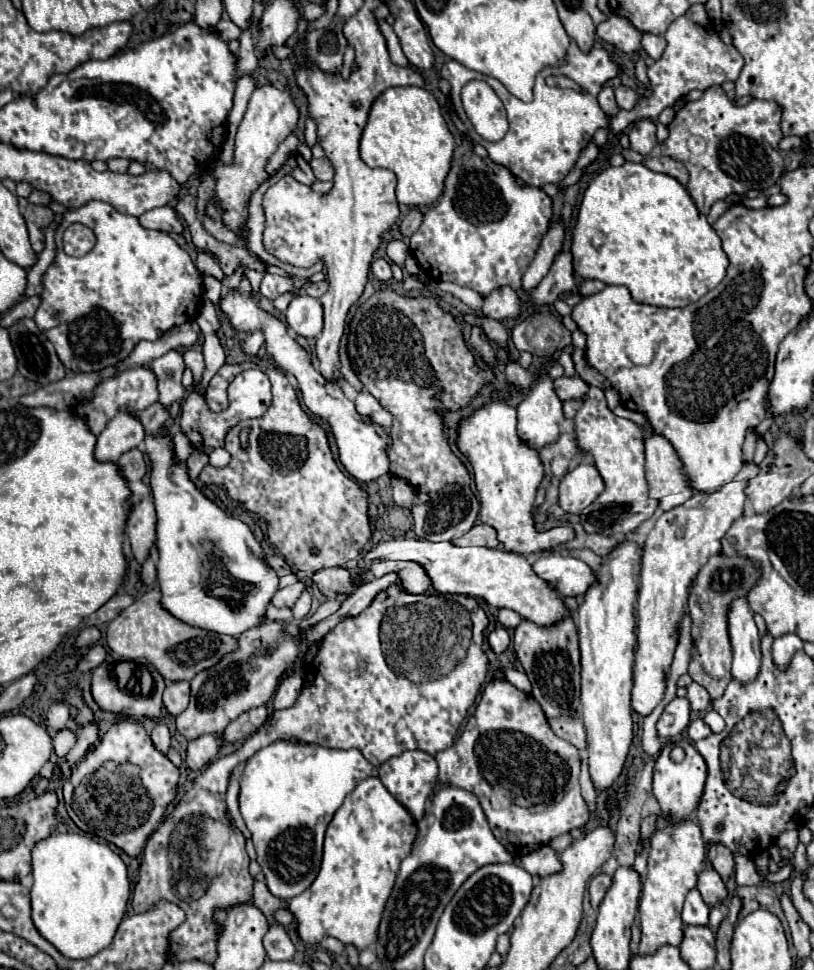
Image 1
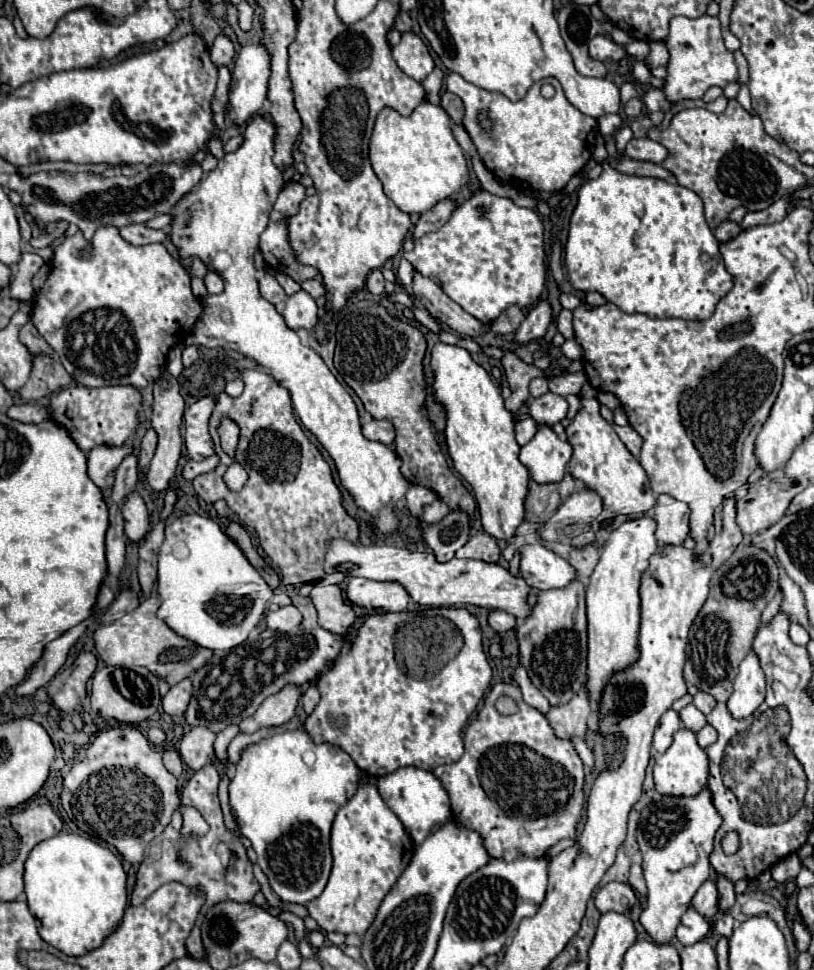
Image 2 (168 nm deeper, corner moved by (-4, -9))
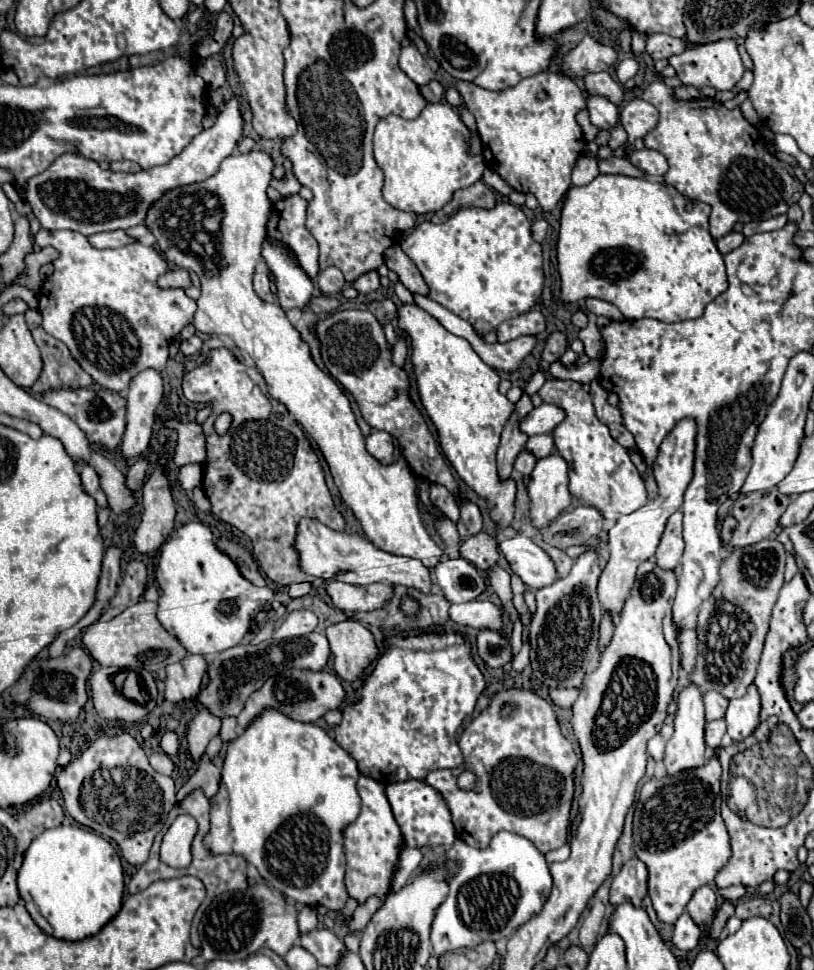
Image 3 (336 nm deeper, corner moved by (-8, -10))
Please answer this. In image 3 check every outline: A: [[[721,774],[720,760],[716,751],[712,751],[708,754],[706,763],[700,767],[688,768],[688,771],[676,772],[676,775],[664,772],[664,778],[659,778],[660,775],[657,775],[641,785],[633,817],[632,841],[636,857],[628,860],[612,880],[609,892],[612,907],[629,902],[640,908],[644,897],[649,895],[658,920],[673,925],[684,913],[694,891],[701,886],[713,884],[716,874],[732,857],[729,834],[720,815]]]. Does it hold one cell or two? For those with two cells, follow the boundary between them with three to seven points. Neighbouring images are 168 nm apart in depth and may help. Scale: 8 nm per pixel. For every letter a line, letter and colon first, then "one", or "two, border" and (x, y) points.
A: two, border (636, 857), (647, 869), (648, 894)

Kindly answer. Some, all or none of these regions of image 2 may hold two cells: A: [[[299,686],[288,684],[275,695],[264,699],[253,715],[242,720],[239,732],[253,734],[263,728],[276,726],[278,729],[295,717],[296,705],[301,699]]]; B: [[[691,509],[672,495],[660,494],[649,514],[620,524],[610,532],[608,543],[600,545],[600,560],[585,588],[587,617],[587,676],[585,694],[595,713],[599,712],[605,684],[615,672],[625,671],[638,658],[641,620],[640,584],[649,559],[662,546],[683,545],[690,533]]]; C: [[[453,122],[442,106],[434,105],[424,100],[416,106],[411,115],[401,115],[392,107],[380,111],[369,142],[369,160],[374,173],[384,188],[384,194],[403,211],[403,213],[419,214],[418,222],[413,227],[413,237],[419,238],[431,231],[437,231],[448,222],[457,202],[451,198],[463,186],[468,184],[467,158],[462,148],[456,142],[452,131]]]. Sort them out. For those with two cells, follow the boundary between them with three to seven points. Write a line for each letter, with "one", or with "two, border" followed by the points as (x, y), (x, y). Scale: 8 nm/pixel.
A: one
B: two, border (650, 513), (651, 518), (655, 522), (654, 535), (658, 548)
C: two, border (450, 198), (440, 200), (434, 206), (419, 214)

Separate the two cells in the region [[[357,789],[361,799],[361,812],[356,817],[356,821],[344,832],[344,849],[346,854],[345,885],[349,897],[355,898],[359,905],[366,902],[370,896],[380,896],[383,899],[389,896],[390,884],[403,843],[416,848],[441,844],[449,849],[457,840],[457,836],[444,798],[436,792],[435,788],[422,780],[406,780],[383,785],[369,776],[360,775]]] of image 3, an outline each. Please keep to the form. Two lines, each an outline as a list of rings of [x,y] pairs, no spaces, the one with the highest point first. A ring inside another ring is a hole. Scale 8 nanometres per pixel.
[[[360,775],[357,789],[361,799],[361,812],[356,821],[344,832],[346,854],[345,885],[349,897],[355,898],[358,905],[370,896],[387,898],[396,862],[403,845],[402,832],[396,823],[392,807],[386,797],[385,785],[369,776]]]
[[[406,780],[385,785],[386,797],[402,832],[403,843],[407,846],[423,848],[423,846],[445,846],[449,849],[457,840],[453,828],[448,805],[442,795],[422,780]]]

